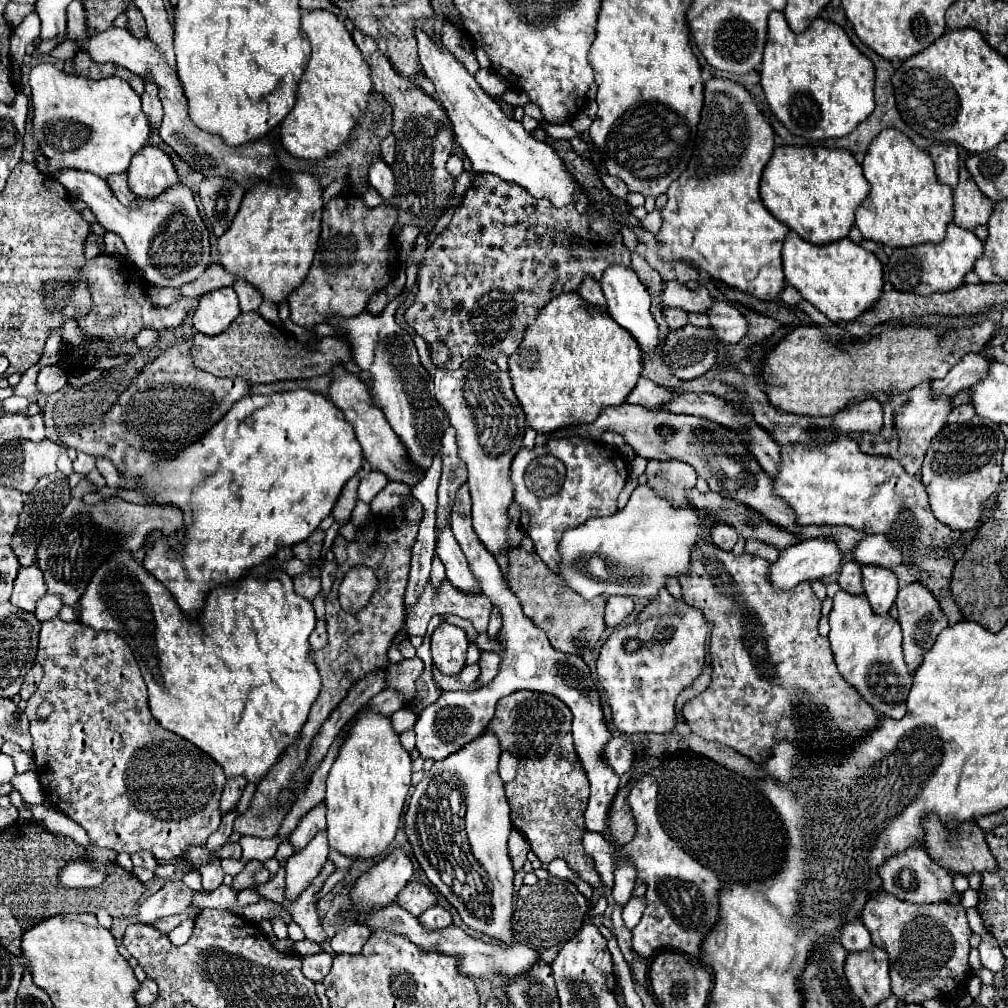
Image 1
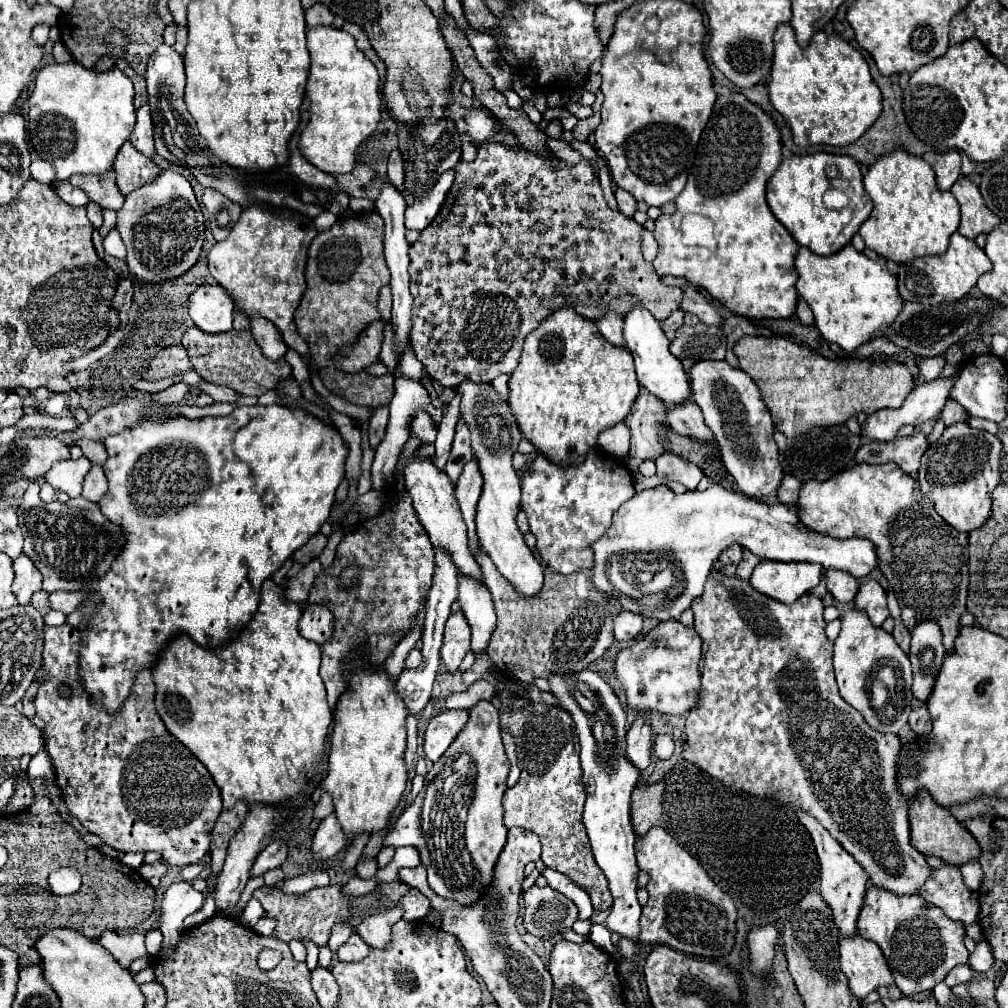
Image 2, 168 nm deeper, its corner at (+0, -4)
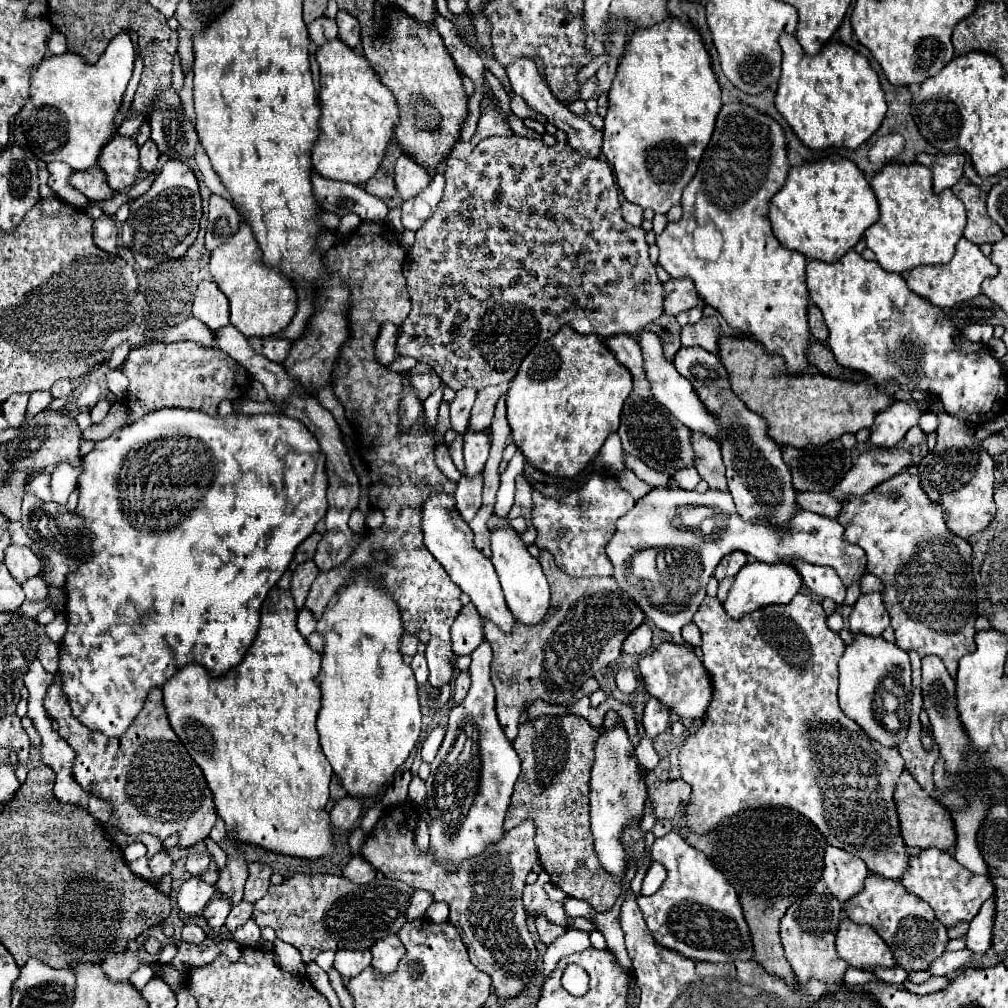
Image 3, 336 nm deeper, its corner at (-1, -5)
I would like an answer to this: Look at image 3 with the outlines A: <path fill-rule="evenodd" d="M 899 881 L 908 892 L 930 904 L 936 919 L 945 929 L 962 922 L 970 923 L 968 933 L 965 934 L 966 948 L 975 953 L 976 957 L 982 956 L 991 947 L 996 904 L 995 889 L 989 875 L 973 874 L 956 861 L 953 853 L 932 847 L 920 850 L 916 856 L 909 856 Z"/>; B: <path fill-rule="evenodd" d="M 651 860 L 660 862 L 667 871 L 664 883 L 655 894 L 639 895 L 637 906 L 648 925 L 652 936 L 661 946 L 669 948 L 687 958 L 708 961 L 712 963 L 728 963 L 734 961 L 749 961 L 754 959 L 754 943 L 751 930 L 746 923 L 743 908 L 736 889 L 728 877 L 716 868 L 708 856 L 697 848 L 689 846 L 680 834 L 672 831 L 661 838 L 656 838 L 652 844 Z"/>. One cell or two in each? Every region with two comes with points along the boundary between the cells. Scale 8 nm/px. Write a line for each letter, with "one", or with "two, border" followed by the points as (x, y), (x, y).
A: two, border (993, 895), (979, 908), (971, 922)
B: one

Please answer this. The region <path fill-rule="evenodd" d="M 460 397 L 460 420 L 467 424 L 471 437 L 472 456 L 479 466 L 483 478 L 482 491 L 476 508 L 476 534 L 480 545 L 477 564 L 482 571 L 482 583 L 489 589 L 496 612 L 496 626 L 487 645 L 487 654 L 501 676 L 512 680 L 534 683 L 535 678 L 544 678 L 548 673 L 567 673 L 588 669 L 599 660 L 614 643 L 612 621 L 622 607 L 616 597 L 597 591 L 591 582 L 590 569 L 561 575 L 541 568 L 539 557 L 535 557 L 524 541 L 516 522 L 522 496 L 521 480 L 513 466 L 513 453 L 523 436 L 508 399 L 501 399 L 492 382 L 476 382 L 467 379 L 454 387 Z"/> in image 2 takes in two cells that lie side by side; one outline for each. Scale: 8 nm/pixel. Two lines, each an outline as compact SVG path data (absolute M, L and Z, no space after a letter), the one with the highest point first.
M467 379L454 387L460 397L460 420L467 424L471 437L472 456L483 478L476 508L476 534L481 550L490 557L495 568L522 595L535 595L544 583L544 569L524 541L516 522L522 496L521 480L513 466L513 453L523 436L508 399L501 399L492 382Z
M479 549L477 564L482 571L482 583L489 589L496 612L496 626L487 645L487 654L495 664L501 676L513 677L512 680L534 683L535 678L544 678L548 673L567 673L588 669L595 660L599 660L614 643L612 621L619 615L622 607L616 597L597 591L591 582L590 569L574 571L570 575L561 575L547 568L544 571L544 583L535 595L522 595L500 575L490 557Z

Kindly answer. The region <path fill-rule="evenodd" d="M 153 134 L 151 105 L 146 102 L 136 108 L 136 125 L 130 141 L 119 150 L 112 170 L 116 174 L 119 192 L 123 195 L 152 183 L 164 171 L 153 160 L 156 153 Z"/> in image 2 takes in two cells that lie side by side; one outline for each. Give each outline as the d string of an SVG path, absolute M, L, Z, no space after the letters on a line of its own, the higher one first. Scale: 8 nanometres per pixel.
M146 102L136 108L136 125L131 133L130 143L146 157L153 158L156 153L153 134L151 105Z
M127 141L126 144L122 146L121 150L119 150L112 171L116 174L116 182L117 187L119 187L119 192L123 195L129 195L129 193L135 192L135 189L142 188L155 181L157 176L164 170L155 163L153 158L146 157L139 150L135 149L130 141Z

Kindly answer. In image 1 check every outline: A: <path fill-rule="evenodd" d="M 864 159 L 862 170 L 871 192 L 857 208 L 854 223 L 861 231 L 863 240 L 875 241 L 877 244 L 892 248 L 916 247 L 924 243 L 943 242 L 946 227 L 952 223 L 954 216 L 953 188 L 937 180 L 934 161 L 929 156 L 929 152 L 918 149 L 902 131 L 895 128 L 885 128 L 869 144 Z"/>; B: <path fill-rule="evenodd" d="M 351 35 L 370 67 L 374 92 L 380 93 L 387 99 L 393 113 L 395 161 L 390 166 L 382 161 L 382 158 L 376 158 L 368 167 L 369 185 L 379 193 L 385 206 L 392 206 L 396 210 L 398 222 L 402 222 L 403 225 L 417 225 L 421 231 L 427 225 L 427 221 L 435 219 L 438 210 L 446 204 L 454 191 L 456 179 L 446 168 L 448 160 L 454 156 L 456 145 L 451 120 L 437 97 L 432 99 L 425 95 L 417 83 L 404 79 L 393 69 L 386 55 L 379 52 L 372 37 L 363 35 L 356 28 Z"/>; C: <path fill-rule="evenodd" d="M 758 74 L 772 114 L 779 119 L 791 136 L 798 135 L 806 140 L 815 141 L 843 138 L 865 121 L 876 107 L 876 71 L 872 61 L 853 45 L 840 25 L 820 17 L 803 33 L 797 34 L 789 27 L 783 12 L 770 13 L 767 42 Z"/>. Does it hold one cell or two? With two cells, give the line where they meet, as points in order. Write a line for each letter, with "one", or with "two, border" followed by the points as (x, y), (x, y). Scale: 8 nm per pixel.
A: one
B: two, border (390, 166), (395, 182), (395, 189), (391, 200), (392, 205)
C: one

